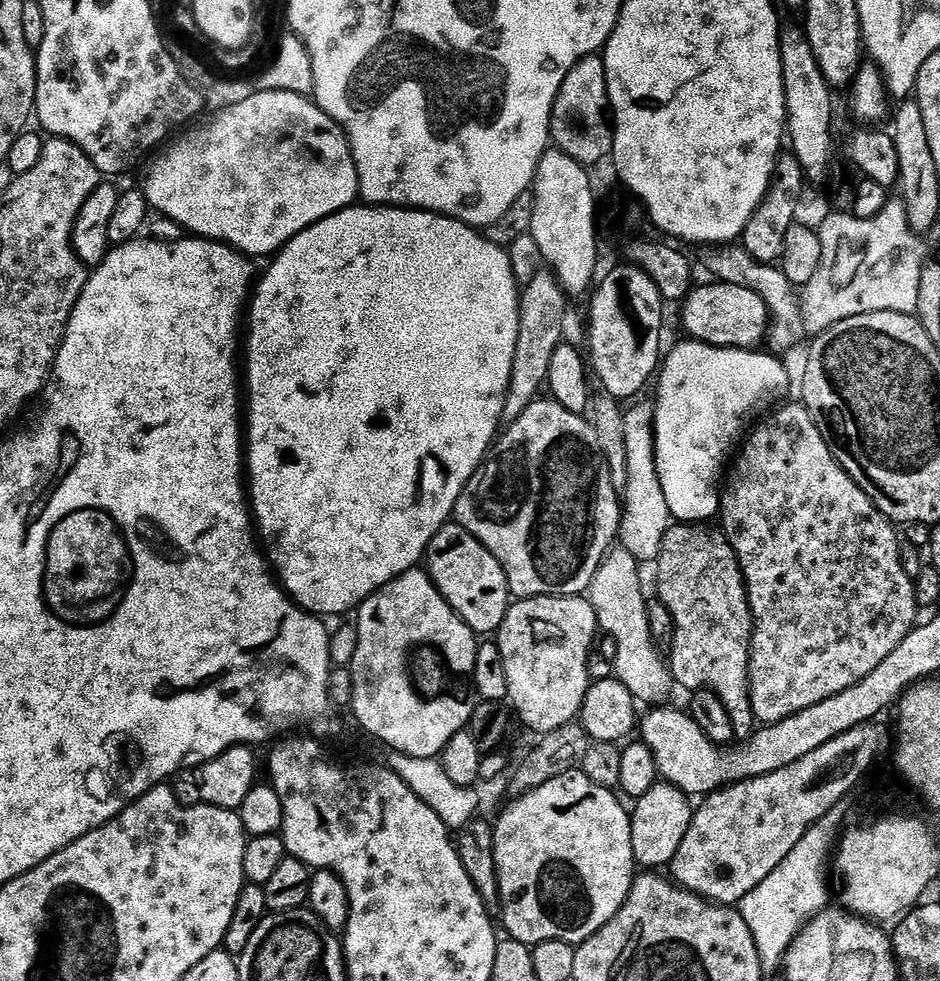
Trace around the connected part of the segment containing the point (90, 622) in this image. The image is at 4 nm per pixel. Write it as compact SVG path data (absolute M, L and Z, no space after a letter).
M81 514L81 516L56 516L56 520L52 520L52 528L48 528L48 536L44 536L44 552L40 552L40 608L44 608L44 616L48 616L48 620L56 620L60 628L76 632L96 632L97 621L92 617L92 608L96 612L101 611L98 616L99 623L112 624L112 620L116 620L116 615L120 613L122 598L127 592L132 592L132 584L136 584L136 552L132 552L132 540L124 540L124 524L120 524L116 516Z

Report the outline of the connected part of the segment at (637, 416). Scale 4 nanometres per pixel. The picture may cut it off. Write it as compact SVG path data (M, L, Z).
M649 399L643 400L635 401L622 416L625 446L622 463L628 471L628 481L624 484L624 508L618 540L626 550L630 550L637 562L652 562L660 555L660 547L673 519L666 506L666 494L662 494L662 482L656 473L655 405Z

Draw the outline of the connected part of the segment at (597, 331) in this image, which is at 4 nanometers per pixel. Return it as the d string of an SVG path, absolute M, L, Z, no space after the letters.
M623 266L624 268L616 268L604 281L597 283L595 285L594 291L591 293L592 296L592 305L588 308L588 352L586 348L586 360L590 365L590 372L597 376L600 379L600 384L605 388L607 395L611 397L613 401L623 402L622 400L631 401L633 398L639 397L644 387L648 384L648 379L655 377L658 372L658 365L662 360L662 351L660 352L660 304L662 305L662 297L660 291L656 288L656 283L650 277L645 275L637 267L633 266Z

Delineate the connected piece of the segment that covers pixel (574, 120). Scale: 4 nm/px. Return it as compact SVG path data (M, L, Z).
M593 54L579 60L566 74L552 104L552 115L548 117L548 134L557 152L569 156L580 165L591 166L611 157L613 131L604 61Z

